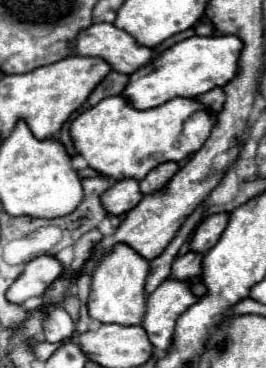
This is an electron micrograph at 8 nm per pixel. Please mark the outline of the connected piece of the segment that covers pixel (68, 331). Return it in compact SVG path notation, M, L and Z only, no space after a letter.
M50 306L48 316L44 320L44 338L46 342L64 342L66 338L72 338L76 332L76 324L70 318L70 314L62 306Z

